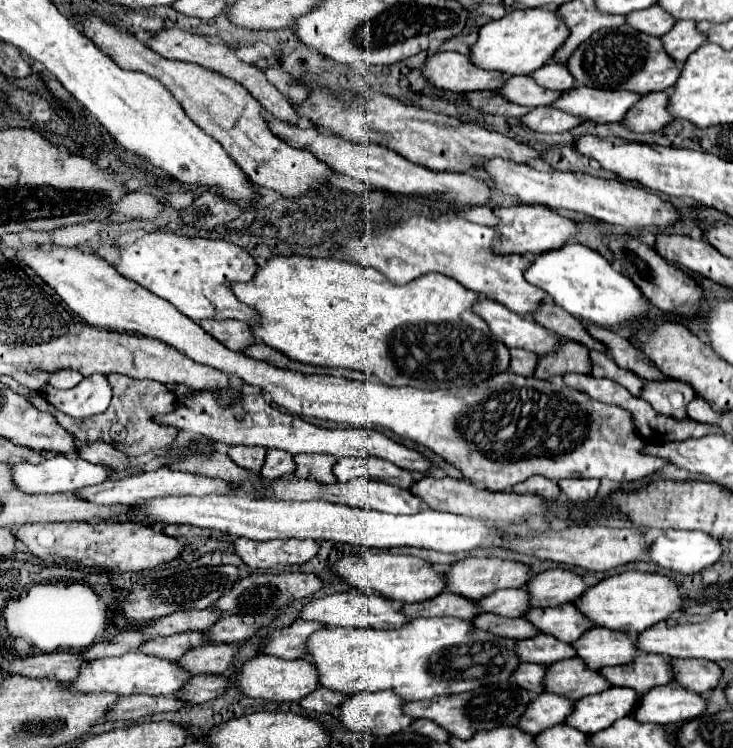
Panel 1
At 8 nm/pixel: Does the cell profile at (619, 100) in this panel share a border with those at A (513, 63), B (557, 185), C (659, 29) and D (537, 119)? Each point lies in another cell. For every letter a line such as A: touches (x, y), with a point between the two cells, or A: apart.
A: apart
B: apart
C: apart
D: touches (566, 112)

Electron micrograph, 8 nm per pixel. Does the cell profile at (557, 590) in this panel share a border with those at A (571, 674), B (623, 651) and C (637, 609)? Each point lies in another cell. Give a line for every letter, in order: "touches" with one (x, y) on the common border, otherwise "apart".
A: apart
B: apart
C: touches (581, 595)

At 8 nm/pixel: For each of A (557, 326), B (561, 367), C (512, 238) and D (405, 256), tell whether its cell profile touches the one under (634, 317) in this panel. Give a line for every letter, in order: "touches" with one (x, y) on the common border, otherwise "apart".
A: touches (568, 311)
B: apart
C: touches (549, 250)
D: touches (533, 283)

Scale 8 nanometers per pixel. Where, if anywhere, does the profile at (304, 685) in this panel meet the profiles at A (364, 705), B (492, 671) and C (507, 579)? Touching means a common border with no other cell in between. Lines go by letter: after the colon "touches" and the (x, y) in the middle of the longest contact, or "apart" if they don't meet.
A: apart
B: touches (314, 669)
C: apart

